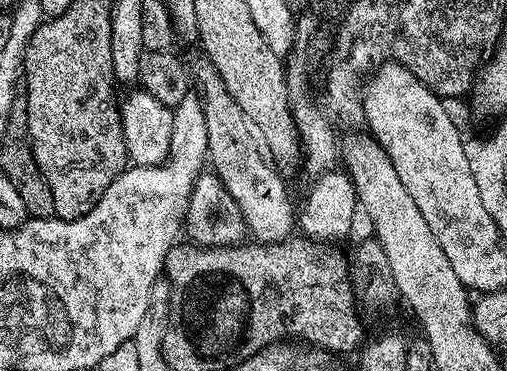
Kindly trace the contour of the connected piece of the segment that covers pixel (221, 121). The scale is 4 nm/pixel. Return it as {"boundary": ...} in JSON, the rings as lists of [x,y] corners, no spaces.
{"boundary":[[[201,60],[193,69],[193,77],[198,82],[197,91],[203,104],[206,120],[208,162],[223,182],[223,186],[242,212],[244,225],[259,243],[280,242],[289,237],[296,226],[294,206],[290,204],[281,173],[263,152],[255,133],[245,118],[245,114],[213,68],[212,63]]]}

